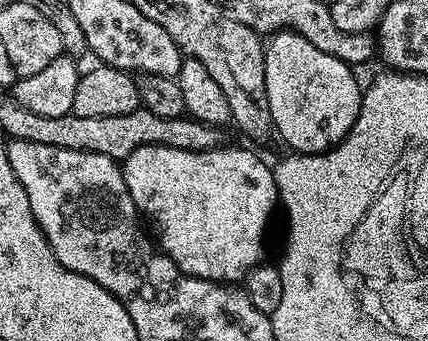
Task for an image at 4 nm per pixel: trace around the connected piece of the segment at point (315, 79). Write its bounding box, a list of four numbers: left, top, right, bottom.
[264,30,363,152]

